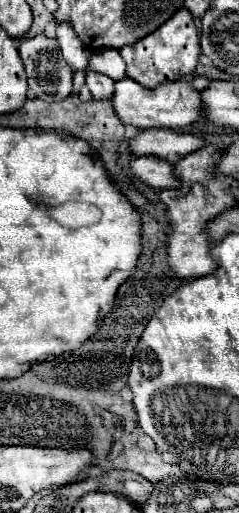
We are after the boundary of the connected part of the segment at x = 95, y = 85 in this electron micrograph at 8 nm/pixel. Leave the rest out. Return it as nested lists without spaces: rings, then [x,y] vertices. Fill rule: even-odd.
[[[90,67],[86,69],[86,85],[92,91],[94,99],[110,99],[112,97],[112,87],[114,81],[98,71],[92,71]]]

